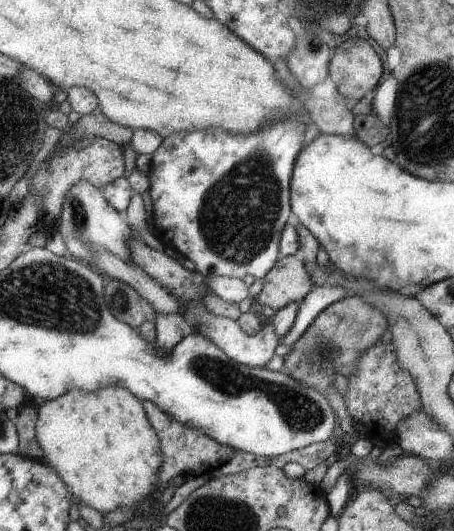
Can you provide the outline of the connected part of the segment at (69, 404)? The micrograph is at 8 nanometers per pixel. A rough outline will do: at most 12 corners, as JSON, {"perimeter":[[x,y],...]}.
{"perimeter":[[116,385],[37,406],[42,460],[103,514],[156,490],[161,442]]}

